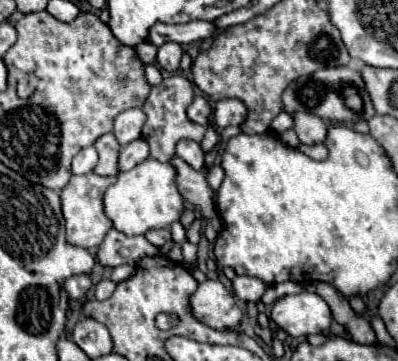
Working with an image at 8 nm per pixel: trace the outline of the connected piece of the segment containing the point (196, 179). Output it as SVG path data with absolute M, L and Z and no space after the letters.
M179 156L171 158L171 166L177 170L179 194L187 202L197 206L199 212L203 214L203 218L215 216L217 210L215 210L215 204L213 204L213 190L209 188L207 180L205 180L205 174L187 166L187 162L183 162Z

